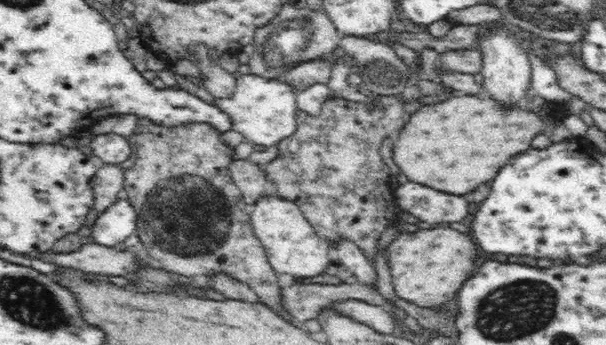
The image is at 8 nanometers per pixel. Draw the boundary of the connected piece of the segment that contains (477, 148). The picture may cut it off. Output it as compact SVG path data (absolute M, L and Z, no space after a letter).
M465 94L463 97L451 96L445 101L438 101L439 105L422 106L396 134L399 137L393 137L393 159L401 167L403 175L415 183L455 195L471 193L479 183L491 181L511 155L527 151L531 147L531 139L545 131L545 123L535 113L521 109L499 109L495 101L493 98L477 99L475 95Z

